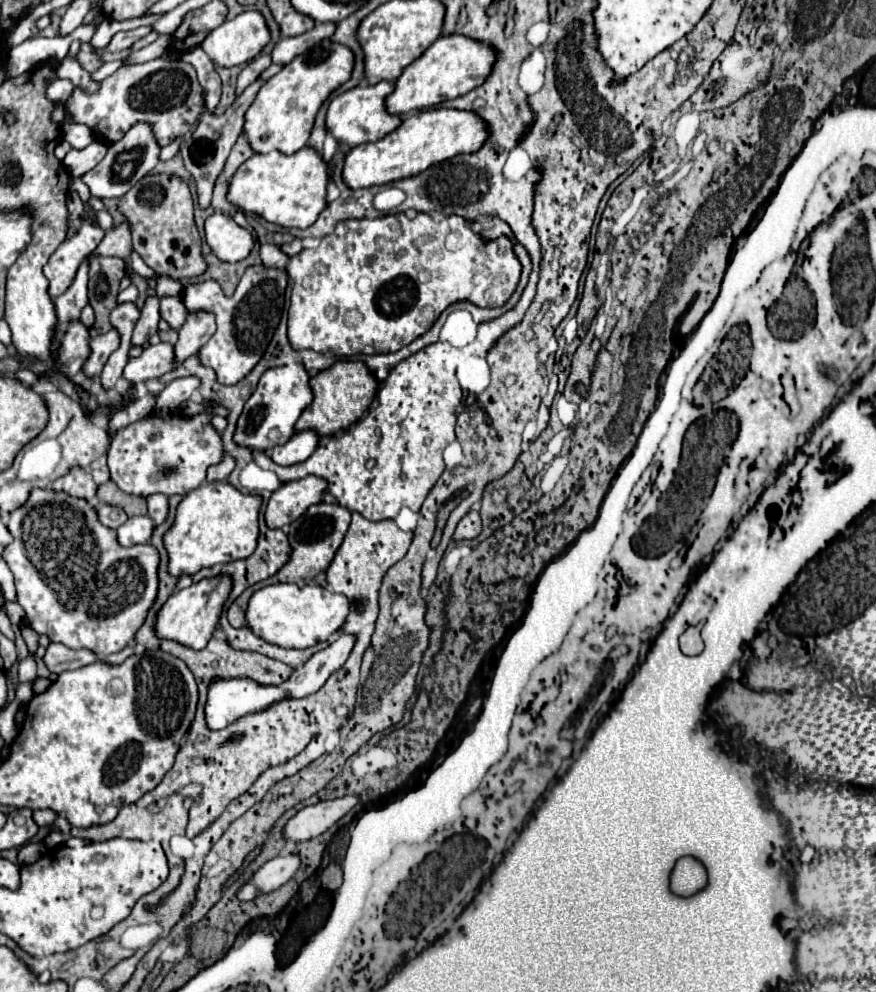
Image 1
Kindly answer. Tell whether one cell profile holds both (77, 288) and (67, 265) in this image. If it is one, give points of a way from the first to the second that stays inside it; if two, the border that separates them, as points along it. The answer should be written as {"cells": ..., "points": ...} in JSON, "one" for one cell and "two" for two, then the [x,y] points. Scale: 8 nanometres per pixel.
{"cells":"two","points":[[54,299],[66,292],[74,281],[80,264],[87,257],[90,257]]}

